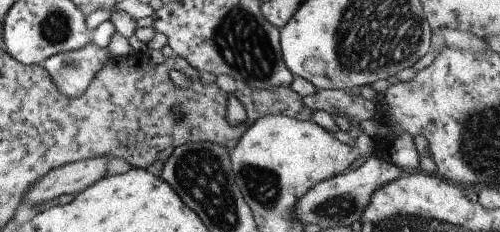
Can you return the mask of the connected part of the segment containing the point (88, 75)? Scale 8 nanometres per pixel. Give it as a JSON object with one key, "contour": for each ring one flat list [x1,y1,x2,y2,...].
{"contour":[[91,42,86,43,78,50,71,50,65,53,58,53,50,56,39,65,48,72,52,82,57,89,68,98,77,98,82,94,86,87,93,80,94,75,109,61,112,56,109,55,106,47,100,48]]}

